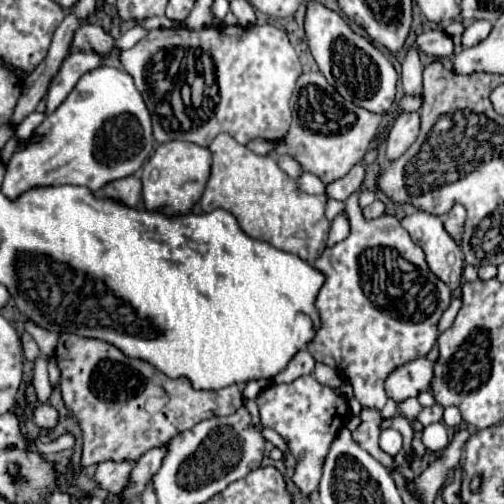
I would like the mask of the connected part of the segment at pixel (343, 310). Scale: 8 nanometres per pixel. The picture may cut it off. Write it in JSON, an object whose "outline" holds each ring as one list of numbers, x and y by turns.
{"outline":[[356,191,347,200,347,220,351,226,349,236,325,248,325,252,315,260,315,268,325,274,325,284,321,286,315,308,319,310,321,326,315,330,315,338,307,344,307,352,339,372,353,386,355,398,363,408,381,410,387,402,383,388,385,378,401,364,425,356,437,342,437,322,447,310,451,300,451,290,435,274,431,274,423,250,411,240,407,230,395,216,383,214,379,218,365,218,363,208,359,206,360,191]]}

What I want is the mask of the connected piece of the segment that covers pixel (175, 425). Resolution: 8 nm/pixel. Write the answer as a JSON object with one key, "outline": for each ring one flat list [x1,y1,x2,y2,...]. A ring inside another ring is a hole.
{"outline":[[61,334,59,346,55,352,55,360,61,368,61,386,59,388,61,388,65,406,77,418,79,428,83,432,83,456,81,456,81,462,73,468,75,476,83,468,105,462,105,460,113,460,113,462,137,460,147,450,167,444,173,436,181,434,183,430,189,430,197,422,213,418,213,416,229,416,243,406,243,394,237,384,227,386,223,390,193,390,191,382,187,382,187,378,177,378,177,380,167,378,163,372,153,368,149,362,129,358,119,348,115,348,103,340,83,338,77,334],[151,400,161,400,163,406,151,408,149,406]]}

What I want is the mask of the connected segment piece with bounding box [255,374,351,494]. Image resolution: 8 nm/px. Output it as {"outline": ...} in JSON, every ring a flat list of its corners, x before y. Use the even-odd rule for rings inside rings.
{"outline":[[307,374,289,384,271,384,269,388,259,392,259,398,255,402,259,406,261,424,285,438,291,454,297,458,293,482,299,486,301,492,311,494,319,486,321,466,335,434,339,434,339,420,349,420,351,416,347,398,337,394,333,388,317,382,313,374]]}

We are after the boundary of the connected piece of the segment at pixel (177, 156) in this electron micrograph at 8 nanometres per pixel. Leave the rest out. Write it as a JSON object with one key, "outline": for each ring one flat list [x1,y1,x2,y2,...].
{"outline":[[171,140,161,144,149,162,143,166,143,202,147,210,161,210,165,214,187,214,201,198,211,170,211,152,193,142]]}

